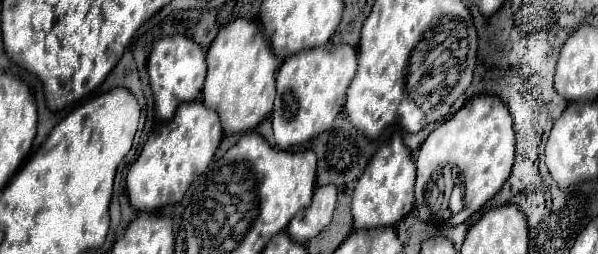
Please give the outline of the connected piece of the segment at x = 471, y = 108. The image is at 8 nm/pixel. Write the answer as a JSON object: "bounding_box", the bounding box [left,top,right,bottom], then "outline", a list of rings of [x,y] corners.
{"bounding_box":[415,95,515,227],"outline":[[[477,95],[471,97],[449,121],[439,125],[429,137],[423,141],[415,167],[417,171],[417,185],[415,185],[415,209],[419,211],[421,221],[427,221],[435,227],[451,227],[467,221],[475,211],[479,211],[487,201],[491,201],[503,183],[511,175],[515,157],[515,129],[513,117],[503,101],[495,95]]]}

